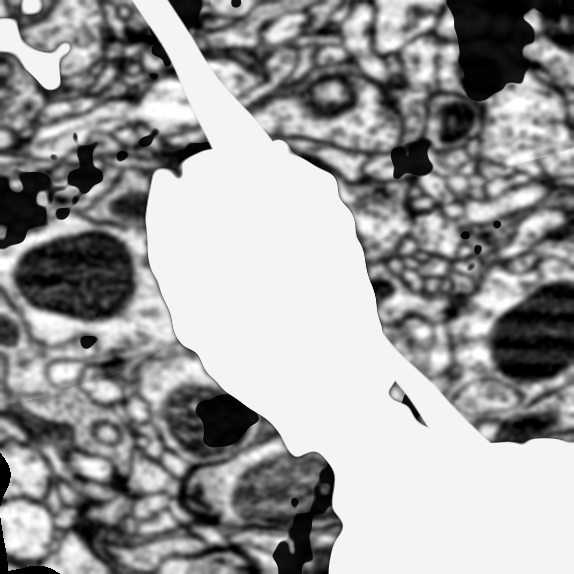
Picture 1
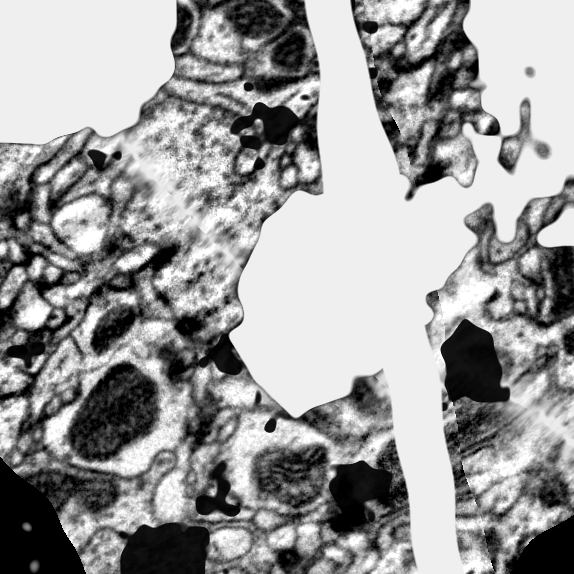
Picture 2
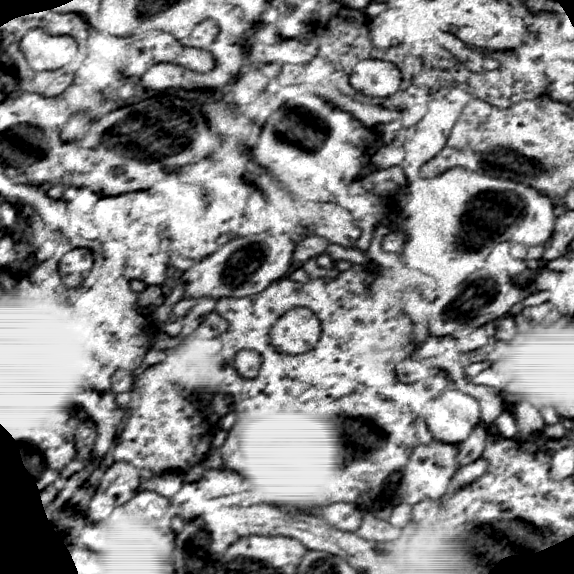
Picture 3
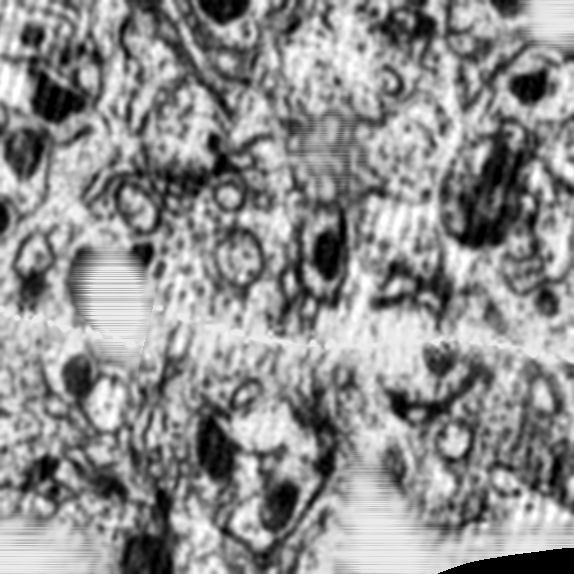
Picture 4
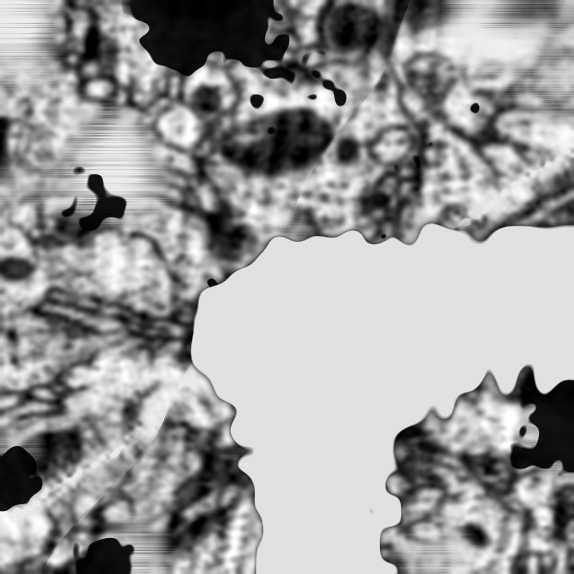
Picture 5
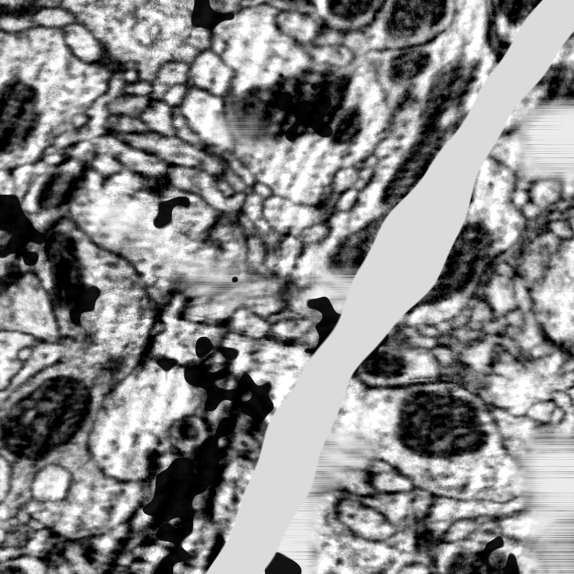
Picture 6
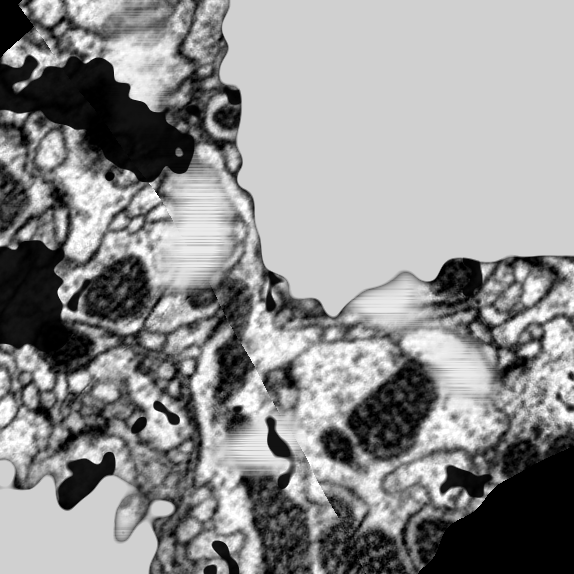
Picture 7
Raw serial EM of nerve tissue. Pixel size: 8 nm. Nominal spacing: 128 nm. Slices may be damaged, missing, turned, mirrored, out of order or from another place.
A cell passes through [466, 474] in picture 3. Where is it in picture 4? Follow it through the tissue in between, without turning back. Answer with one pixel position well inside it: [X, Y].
[56, 404]

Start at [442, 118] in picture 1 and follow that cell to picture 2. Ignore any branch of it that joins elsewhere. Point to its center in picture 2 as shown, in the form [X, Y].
[287, 59]

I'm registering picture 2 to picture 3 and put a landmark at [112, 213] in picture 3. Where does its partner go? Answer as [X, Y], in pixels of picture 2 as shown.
[486, 291]

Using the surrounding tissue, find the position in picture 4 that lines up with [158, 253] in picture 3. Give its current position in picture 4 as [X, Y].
[369, 165]

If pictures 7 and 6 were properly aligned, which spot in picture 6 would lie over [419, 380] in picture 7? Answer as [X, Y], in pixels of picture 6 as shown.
[247, 113]

